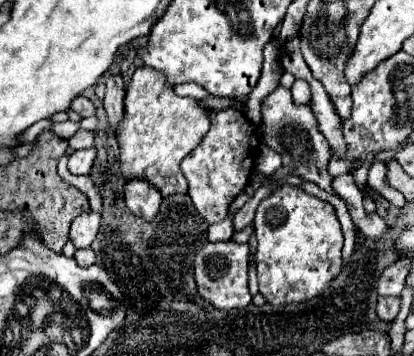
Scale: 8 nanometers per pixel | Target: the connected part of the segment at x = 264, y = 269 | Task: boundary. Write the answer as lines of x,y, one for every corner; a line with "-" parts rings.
284,184
272,192
266,200
260,202
254,218
254,230
258,238
256,250
256,270
258,270
258,286
260,294
270,304
290,304
310,300
310,296
318,296
332,278
338,276
342,268
342,230
336,218
336,210
332,204
306,194
300,186

